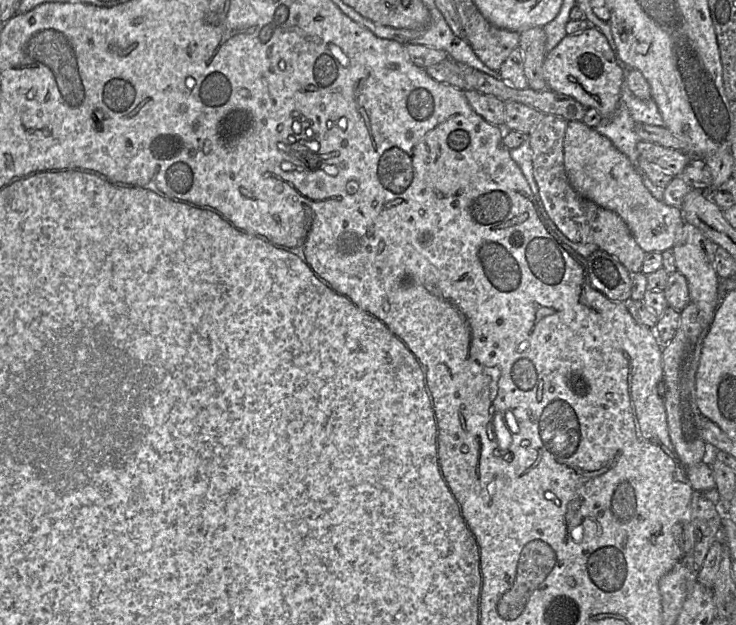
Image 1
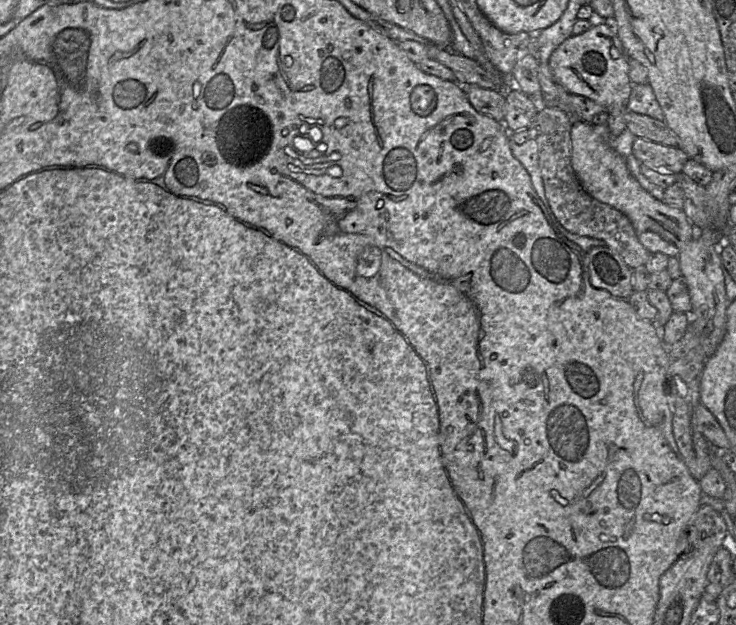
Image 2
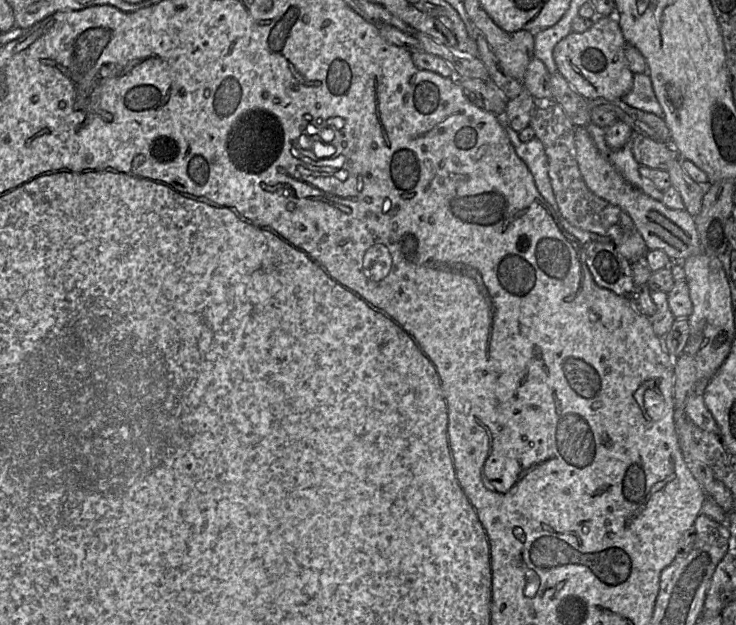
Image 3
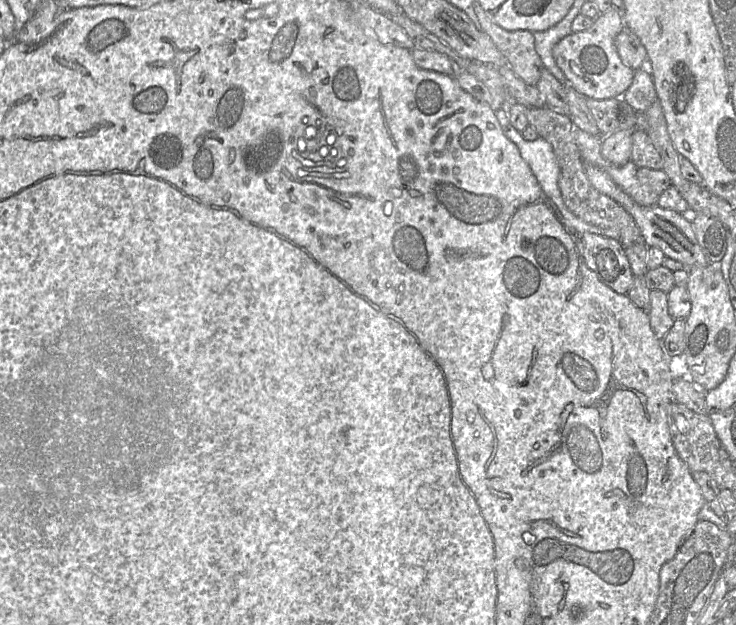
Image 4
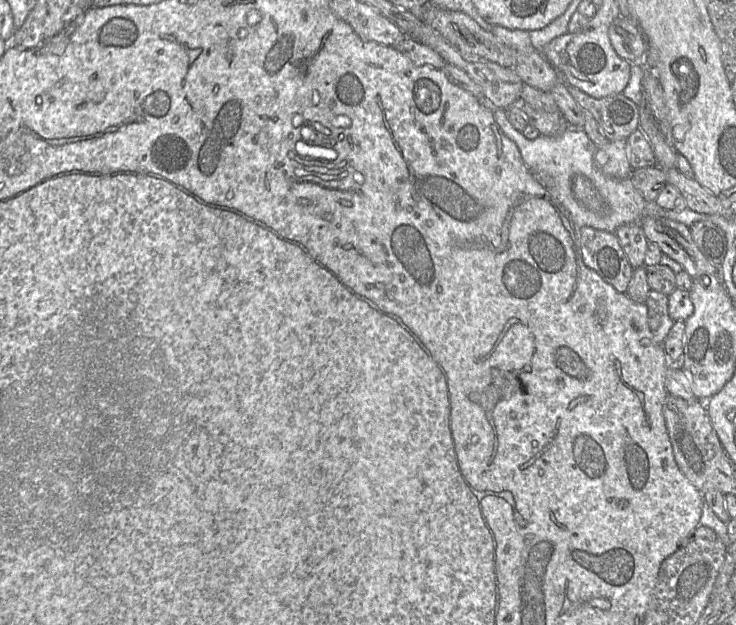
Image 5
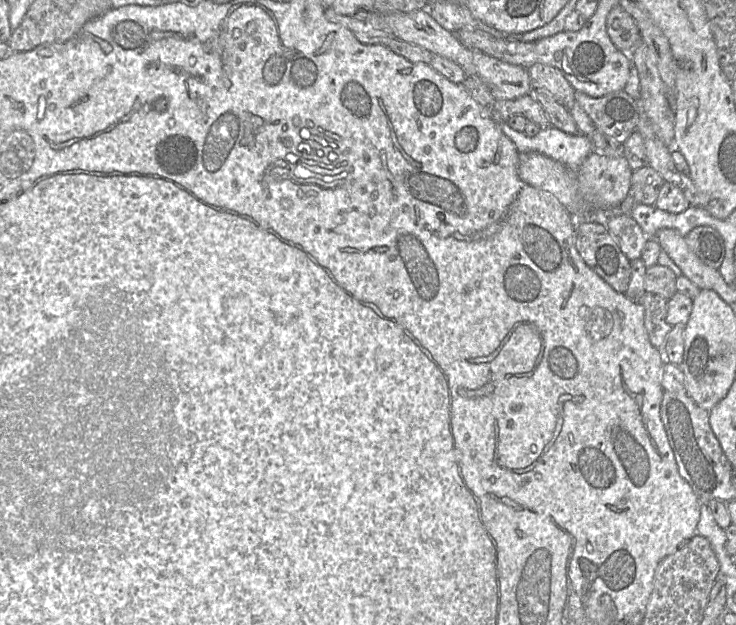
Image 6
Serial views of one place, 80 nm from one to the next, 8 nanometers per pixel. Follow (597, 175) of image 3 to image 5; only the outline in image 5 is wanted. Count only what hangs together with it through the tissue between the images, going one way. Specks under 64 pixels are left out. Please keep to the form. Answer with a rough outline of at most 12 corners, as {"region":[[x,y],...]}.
{"region":[[642,217],[650,243],[692,279],[719,277],[690,227],[663,217]]}

